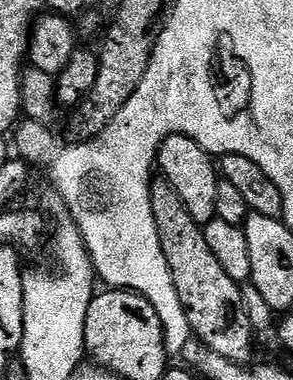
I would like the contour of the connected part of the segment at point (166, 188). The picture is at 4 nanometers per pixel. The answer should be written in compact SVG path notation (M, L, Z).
M154 179L150 183L150 204L148 208L156 219L156 227L160 235L160 247L164 251L164 259L168 259L168 271L172 271L172 283L176 283L176 295L180 295L180 303L188 315L190 332L195 338L198 337L207 345L206 349L211 353L220 355L226 361L236 361L239 363L249 362L253 355L255 326L250 324L248 311L244 307L242 298L242 285L233 281L220 267L220 262L216 260L216 255L212 255L212 250L208 248L206 230L203 226L188 215L188 207L184 207L184 199L176 195L176 191L165 179Z

